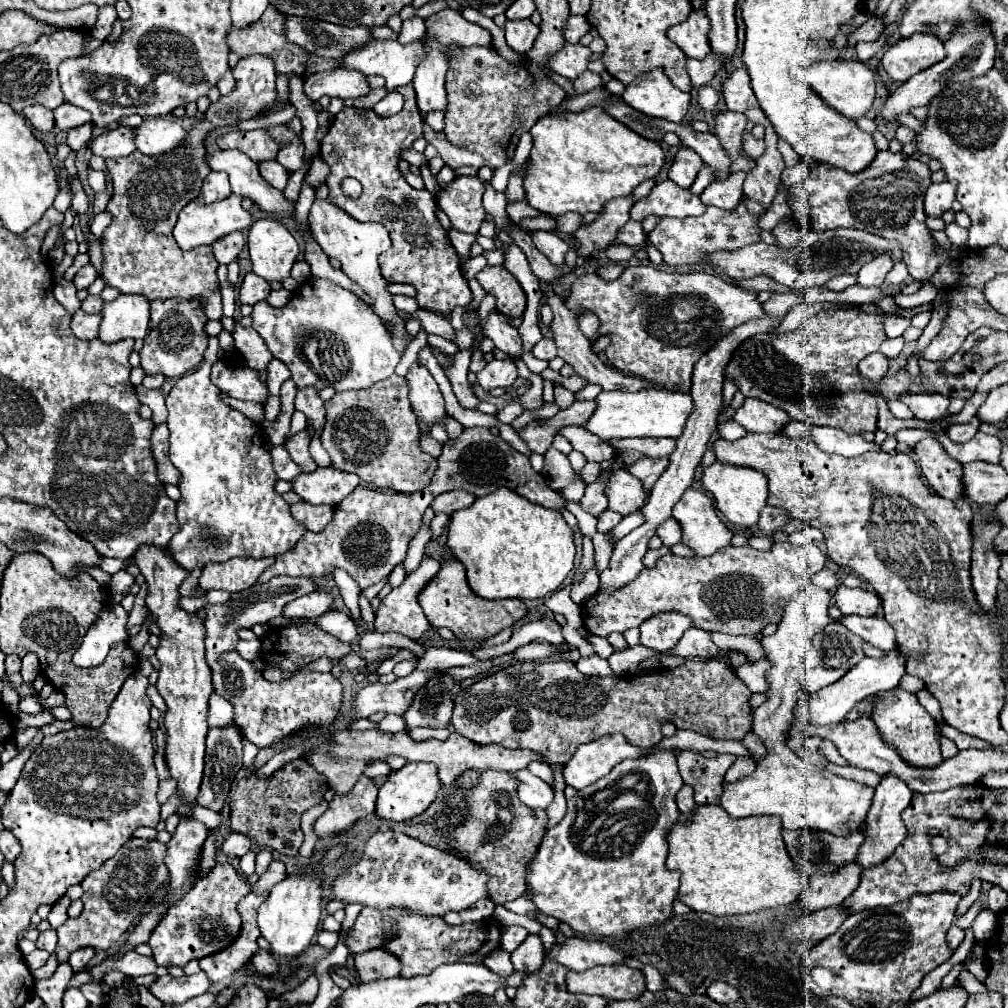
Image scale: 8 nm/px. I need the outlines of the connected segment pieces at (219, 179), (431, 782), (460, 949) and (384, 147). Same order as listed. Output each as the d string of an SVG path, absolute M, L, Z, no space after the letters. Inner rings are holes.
M210 172L202 184L202 198L206 202L214 202L214 200L224 200L228 198L230 192L230 184L228 184L228 176L224 172Z
M408 762L400 770L396 770L384 784L384 788L378 790L376 800L376 814L386 820L410 820L418 814L422 814L434 800L438 790L442 788L438 778L436 764L428 762Z
M362 908L354 928L344 936L344 944L350 952L364 952L370 948L388 948L400 958L402 976L430 974L440 964L448 962L482 962L484 956L500 946L502 926L494 920L470 922L460 926L448 926L440 916L422 916L412 912L378 912Z
M412 84L398 90L404 96L404 108L400 114L382 118L372 108L352 108L344 106L332 120L320 144L320 156L330 166L330 176L326 180L330 188L328 200L338 208L344 208L358 222L380 222L392 238L392 248L380 254L380 270L388 282L412 284L418 290L416 302L420 308L438 310L450 314L456 306L466 306L472 302L472 292L468 282L460 272L460 260L454 256L440 222L436 220L436 202L428 190L414 190L402 176L398 162L400 152L412 148L412 144L424 136L422 116L416 106L416 92ZM352 134L356 134L358 144L352 144ZM352 176L362 184L362 196L352 200L342 194L340 182Z

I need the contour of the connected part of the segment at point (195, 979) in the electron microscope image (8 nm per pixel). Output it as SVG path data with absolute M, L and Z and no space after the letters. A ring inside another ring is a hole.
M198 972L194 976L182 976L182 978L174 978L174 976L166 974L166 976L160 976L150 986L150 992L156 998L160 998L162 1002L182 1004L188 998L194 998L194 996L208 992L210 986L212 986L212 982L208 980L208 976L204 976L204 972Z

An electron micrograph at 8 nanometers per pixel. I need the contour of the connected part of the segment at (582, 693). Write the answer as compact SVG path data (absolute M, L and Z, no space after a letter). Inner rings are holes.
M560 660L560 662L514 662L506 668L500 668L498 672L478 680L476 684L464 688L458 692L458 696L454 698L454 714L452 714L452 724L456 728L458 734L466 736L468 740L476 742L476 744L502 744L506 748L526 748L526 750L532 750L536 752L544 762L548 762L552 768L556 764L566 764L572 754L576 752L576 748L580 744L586 744L586 742L592 742L592 740L598 740L600 736L604 734L612 734L612 732L622 732L626 736L626 740L630 744L636 744L640 748L648 748L648 746L654 746L662 740L662 732L660 732L660 724L664 720L670 720L672 724L676 724L676 728L686 728L686 730L696 730L700 734L714 734L716 740L742 740L744 734L748 730L752 730L752 722L750 722L750 706L748 706L748 698L750 698L750 690L746 688L746 684L736 676L736 672L732 670L732 666L726 662L726 660L686 660L686 664L674 668L674 670L652 670L652 672L642 672L642 674L636 674L636 676L626 676L626 678L594 678L594 676L582 676L578 674L576 666L572 662L566 662L566 660Z

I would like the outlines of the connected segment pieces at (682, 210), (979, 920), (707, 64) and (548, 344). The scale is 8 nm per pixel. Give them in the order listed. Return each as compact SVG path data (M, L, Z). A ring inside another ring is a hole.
M664 180L652 188L652 192L636 202L630 210L630 218L642 222L646 216L674 216L674 218L686 218L702 214L706 206L700 202L696 194L692 194L690 188L680 188L678 184L672 184L670 180Z
M990 909L982 910L976 917L972 926L975 940L983 942L990 939L997 930L997 915Z
M708 56L704 60L688 60L688 74L690 74L690 80L692 80L692 86L694 88L700 88L704 84L708 84L716 72L722 68L722 62L718 60L718 56Z
M542 338L534 348L532 348L532 354L536 356L536 358L540 358L540 360L552 360L552 358L556 358L556 344L554 344L554 340L548 340L548 338Z

